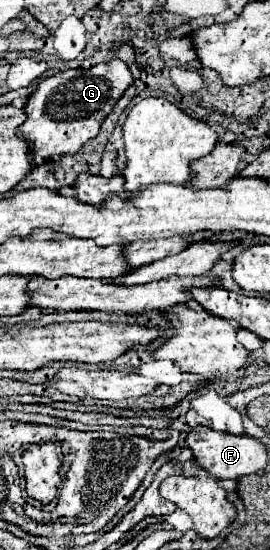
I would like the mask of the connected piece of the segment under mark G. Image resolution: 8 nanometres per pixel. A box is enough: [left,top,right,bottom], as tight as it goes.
[17,59,133,159]

